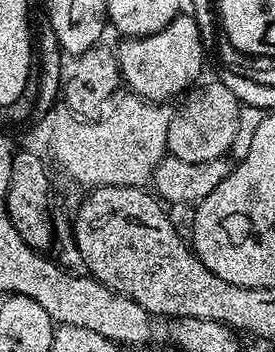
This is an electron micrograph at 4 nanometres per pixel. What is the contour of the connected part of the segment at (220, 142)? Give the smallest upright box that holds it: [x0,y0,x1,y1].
[167,79,240,164]

